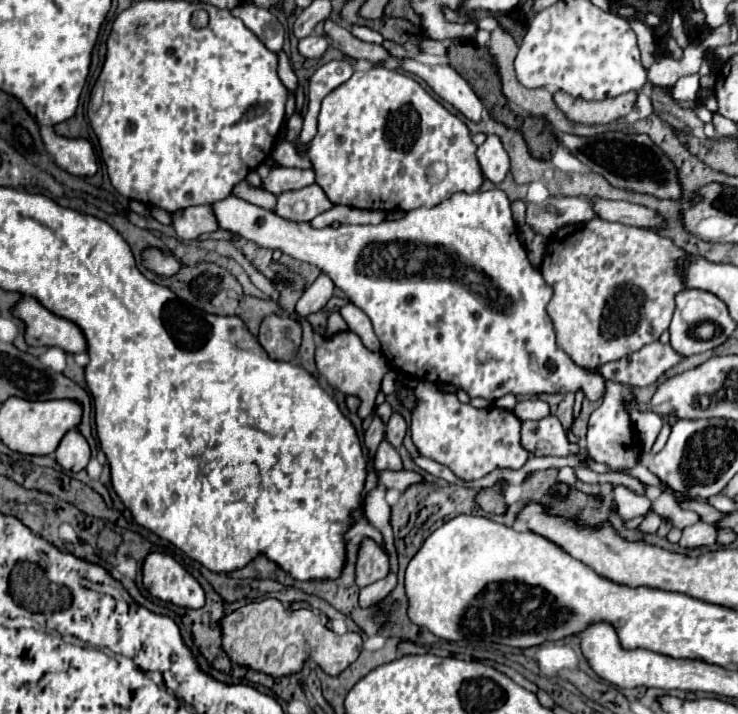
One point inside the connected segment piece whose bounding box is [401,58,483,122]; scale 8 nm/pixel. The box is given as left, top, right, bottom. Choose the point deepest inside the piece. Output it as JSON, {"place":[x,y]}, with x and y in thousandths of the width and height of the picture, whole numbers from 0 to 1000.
{"place":[602,113]}

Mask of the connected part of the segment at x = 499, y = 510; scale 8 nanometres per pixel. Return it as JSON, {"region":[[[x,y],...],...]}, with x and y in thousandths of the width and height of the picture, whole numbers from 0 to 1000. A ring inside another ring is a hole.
{"region":[[[654,683],[646,695],[646,703],[652,706],[652,711],[657,717],[671,717],[671,720],[682,720],[687,711],[687,703],[682,697],[682,689],[673,683]]]}

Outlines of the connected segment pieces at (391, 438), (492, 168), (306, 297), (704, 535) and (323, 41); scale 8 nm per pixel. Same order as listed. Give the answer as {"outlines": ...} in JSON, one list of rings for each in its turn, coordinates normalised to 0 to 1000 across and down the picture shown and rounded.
{"outlines":[[[[533,580],[530,588],[524,591],[524,602],[522,602],[522,616],[533,625],[533,627],[541,627],[546,622],[546,611],[549,611],[549,602],[551,602],[551,594],[546,588],[543,580]]],[[[660,190],[660,196],[646,207],[646,224],[654,249],[665,252],[668,258],[682,255],[682,249],[690,241],[690,218],[682,210],[679,196],[673,190]]],[[[435,384],[416,406],[413,406],[413,412],[405,417],[405,423],[402,423],[402,440],[405,443],[419,443],[419,440],[424,440],[424,437],[432,437],[440,426],[443,426],[443,420],[451,415],[451,403],[454,403],[454,398],[449,395],[449,389],[443,387],[443,384]]],[[[944,731],[939,737],[931,737],[925,742],[925,751],[920,756],[928,768],[944,768],[944,765],[963,765],[972,754],[972,742],[966,737],[958,737],[958,731]]],[[[416,50],[405,56],[405,73],[413,81],[435,81],[446,67],[446,59],[440,50]]]]}

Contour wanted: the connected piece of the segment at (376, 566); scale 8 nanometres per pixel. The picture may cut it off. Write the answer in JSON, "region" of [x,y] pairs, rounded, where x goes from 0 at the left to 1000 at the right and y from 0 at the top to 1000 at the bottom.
{"region":[[[495,754],[484,773],[484,790],[481,790],[484,821],[495,824],[508,812],[522,810],[524,804],[527,804],[527,782],[522,770],[505,754]]]}

